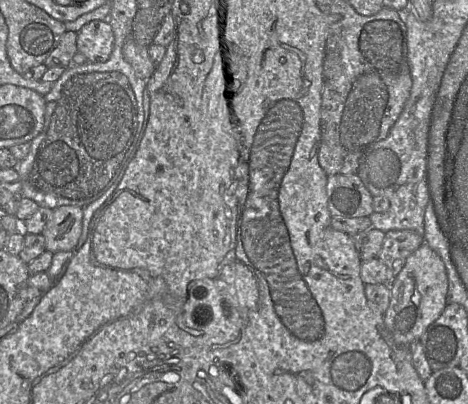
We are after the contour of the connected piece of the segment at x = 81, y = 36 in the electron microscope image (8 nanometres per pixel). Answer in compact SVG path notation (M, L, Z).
M93 20L77 32L77 54L87 62L106 62L113 47L114 33L107 20Z

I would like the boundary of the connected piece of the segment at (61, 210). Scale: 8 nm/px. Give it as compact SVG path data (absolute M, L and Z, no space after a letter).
M61 206L53 210L52 218L42 231L45 249L54 254L75 250L82 233L83 209Z

